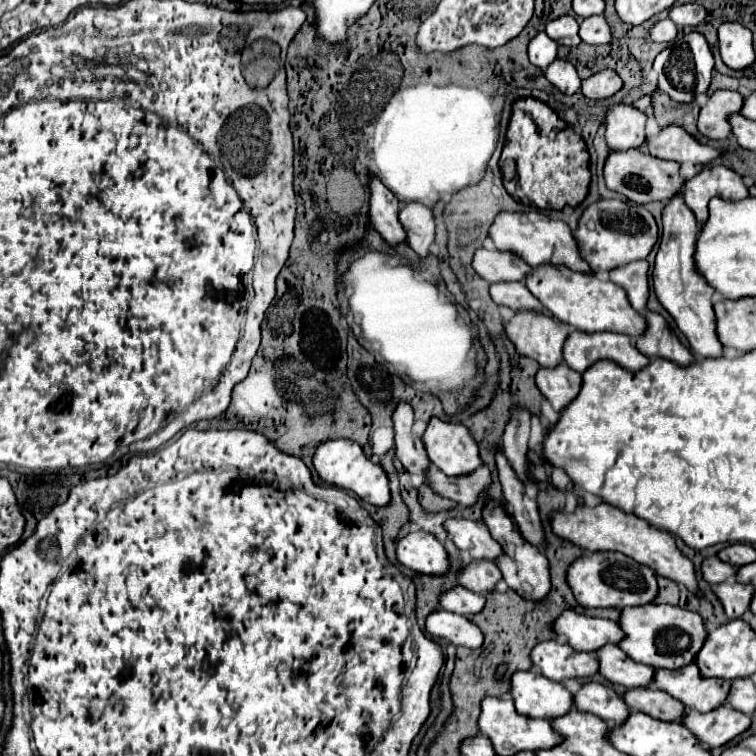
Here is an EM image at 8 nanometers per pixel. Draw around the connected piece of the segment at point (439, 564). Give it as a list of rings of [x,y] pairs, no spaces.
[[[409,532],[397,540],[397,560],[419,574],[445,574],[449,568],[443,544],[429,532]]]

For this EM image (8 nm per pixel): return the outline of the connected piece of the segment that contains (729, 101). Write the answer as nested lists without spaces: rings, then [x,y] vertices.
[[[715,90],[699,112],[699,122],[697,122],[699,132],[713,140],[727,138],[731,134],[727,116],[739,112],[741,106],[743,106],[743,96],[739,92]]]

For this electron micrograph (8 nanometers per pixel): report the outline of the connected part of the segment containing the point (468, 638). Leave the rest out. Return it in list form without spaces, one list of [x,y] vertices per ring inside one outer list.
[[[435,608],[427,620],[425,628],[435,638],[445,638],[447,642],[455,646],[467,646],[467,648],[479,648],[483,644],[481,630],[469,622],[467,618],[459,614],[451,614],[443,608]]]

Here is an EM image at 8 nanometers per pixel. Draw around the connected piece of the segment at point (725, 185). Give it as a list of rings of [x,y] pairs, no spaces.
[[[711,166],[703,168],[697,176],[685,182],[683,196],[687,206],[695,212],[697,222],[707,220],[707,204],[713,196],[721,196],[725,200],[743,200],[749,196],[747,186],[743,184],[743,178],[727,168],[727,166]]]

